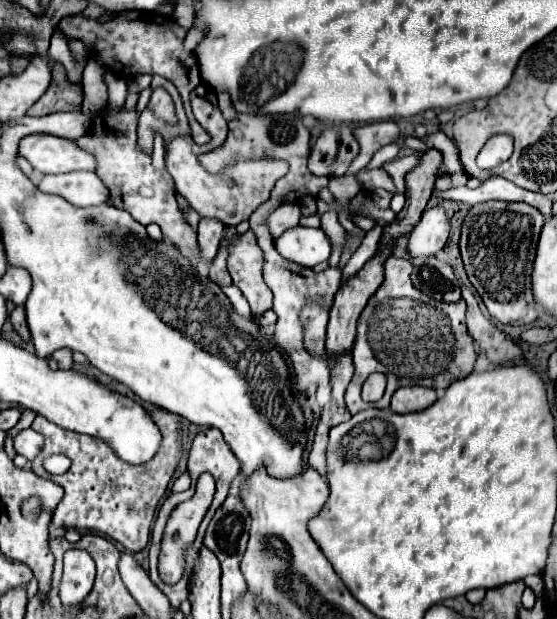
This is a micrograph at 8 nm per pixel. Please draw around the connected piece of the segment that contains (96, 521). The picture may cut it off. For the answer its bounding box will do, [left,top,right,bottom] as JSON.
[33,410,181,552]

